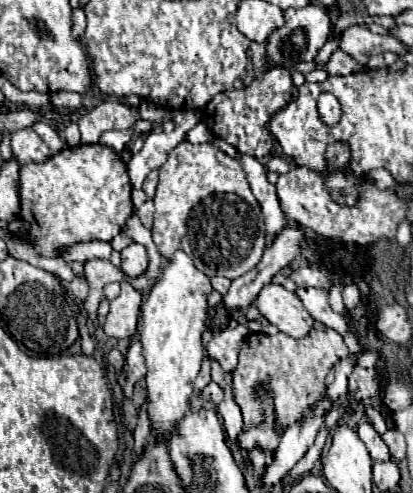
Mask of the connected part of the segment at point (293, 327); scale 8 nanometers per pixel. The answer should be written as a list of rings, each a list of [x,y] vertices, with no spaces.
[[[269,283],[263,287],[255,307],[269,323],[295,339],[305,337],[313,329],[313,317],[307,313],[301,299],[281,285]]]

